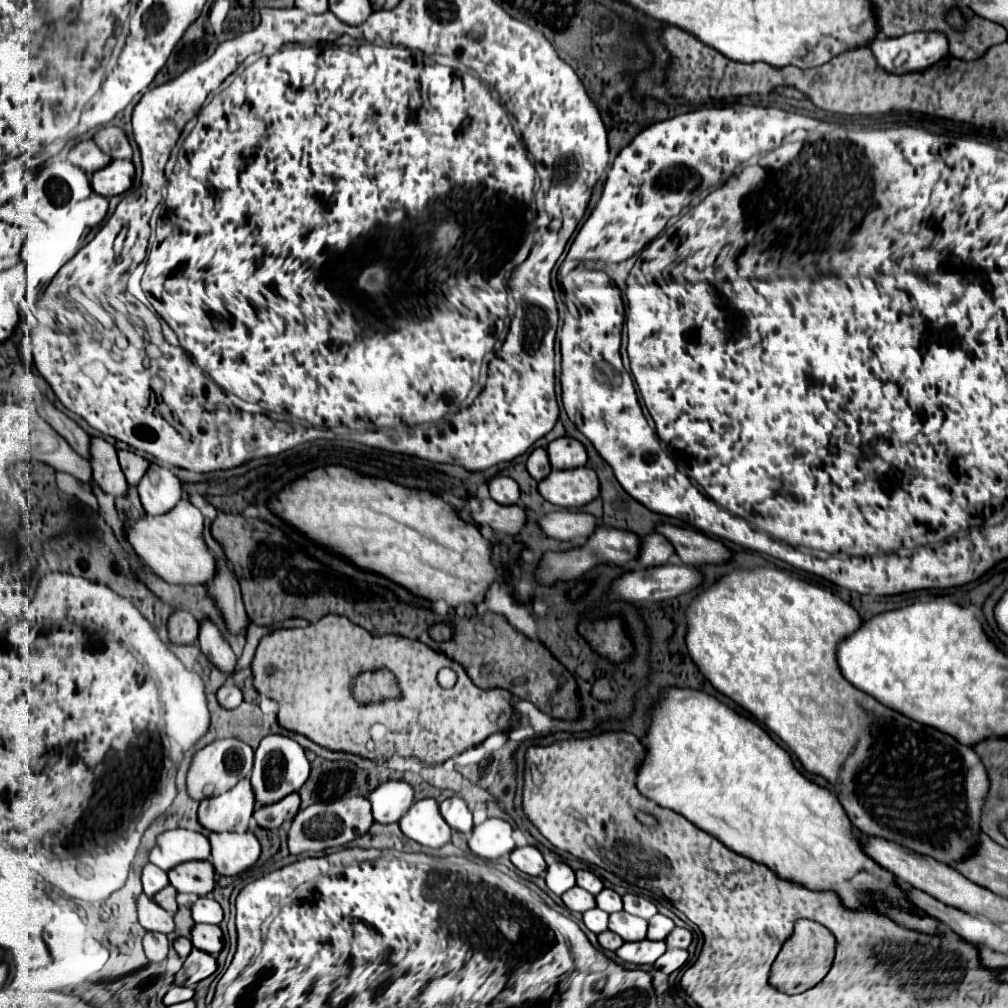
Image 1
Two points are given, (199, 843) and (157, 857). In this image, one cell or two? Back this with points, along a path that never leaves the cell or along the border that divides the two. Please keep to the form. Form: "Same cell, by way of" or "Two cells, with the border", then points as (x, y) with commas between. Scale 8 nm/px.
Same cell, by way of (159, 859)

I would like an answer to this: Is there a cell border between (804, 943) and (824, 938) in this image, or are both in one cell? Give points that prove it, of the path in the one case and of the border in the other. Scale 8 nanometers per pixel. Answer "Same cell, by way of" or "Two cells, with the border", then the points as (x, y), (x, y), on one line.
Same cell, by way of (814, 939)

